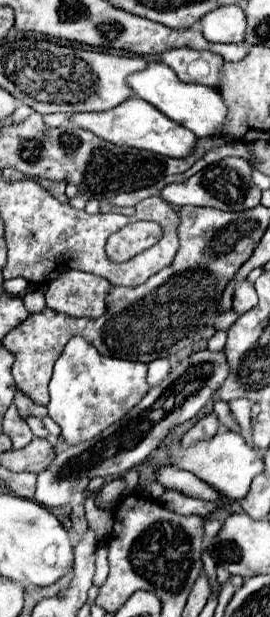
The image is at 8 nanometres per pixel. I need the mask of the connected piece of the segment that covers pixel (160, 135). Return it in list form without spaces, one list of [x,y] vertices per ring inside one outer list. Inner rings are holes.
[[[137,96],[127,98],[125,102],[121,102],[113,110],[73,114],[71,124],[97,134],[101,140],[111,142],[115,146],[129,146],[129,148],[149,150],[149,152],[157,152],[157,154],[163,154],[163,156],[171,156],[171,158],[187,156],[191,152],[191,148],[195,146],[195,142],[197,142],[197,136],[193,132],[189,132],[181,124],[169,120],[155,106],[147,104],[145,100],[141,100]]]

